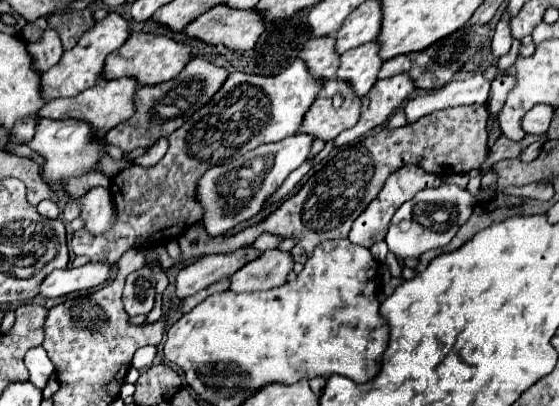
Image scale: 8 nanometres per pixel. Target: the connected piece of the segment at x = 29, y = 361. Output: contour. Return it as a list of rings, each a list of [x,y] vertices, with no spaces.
[[[35,347],[35,349],[27,351],[25,366],[29,369],[29,373],[31,373],[29,381],[35,387],[39,387],[39,389],[43,389],[47,385],[47,379],[55,373],[55,367],[53,367],[53,363],[47,357],[47,353],[45,353],[43,347]]]

